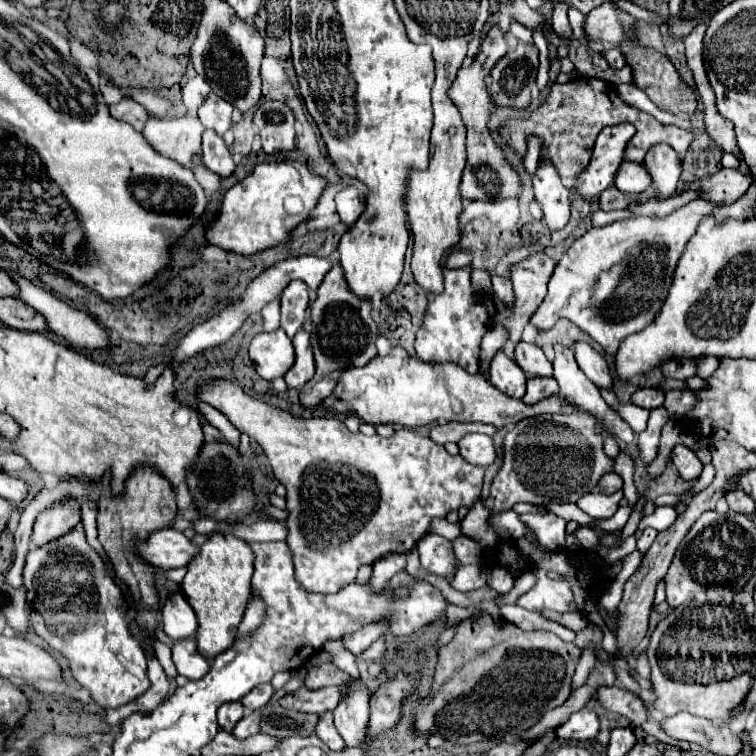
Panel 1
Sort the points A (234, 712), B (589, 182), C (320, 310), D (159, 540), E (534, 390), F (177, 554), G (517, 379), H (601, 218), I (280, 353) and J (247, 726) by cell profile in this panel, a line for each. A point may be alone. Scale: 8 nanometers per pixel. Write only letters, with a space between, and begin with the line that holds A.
A
B
C
D F
E
G
H
I
J

